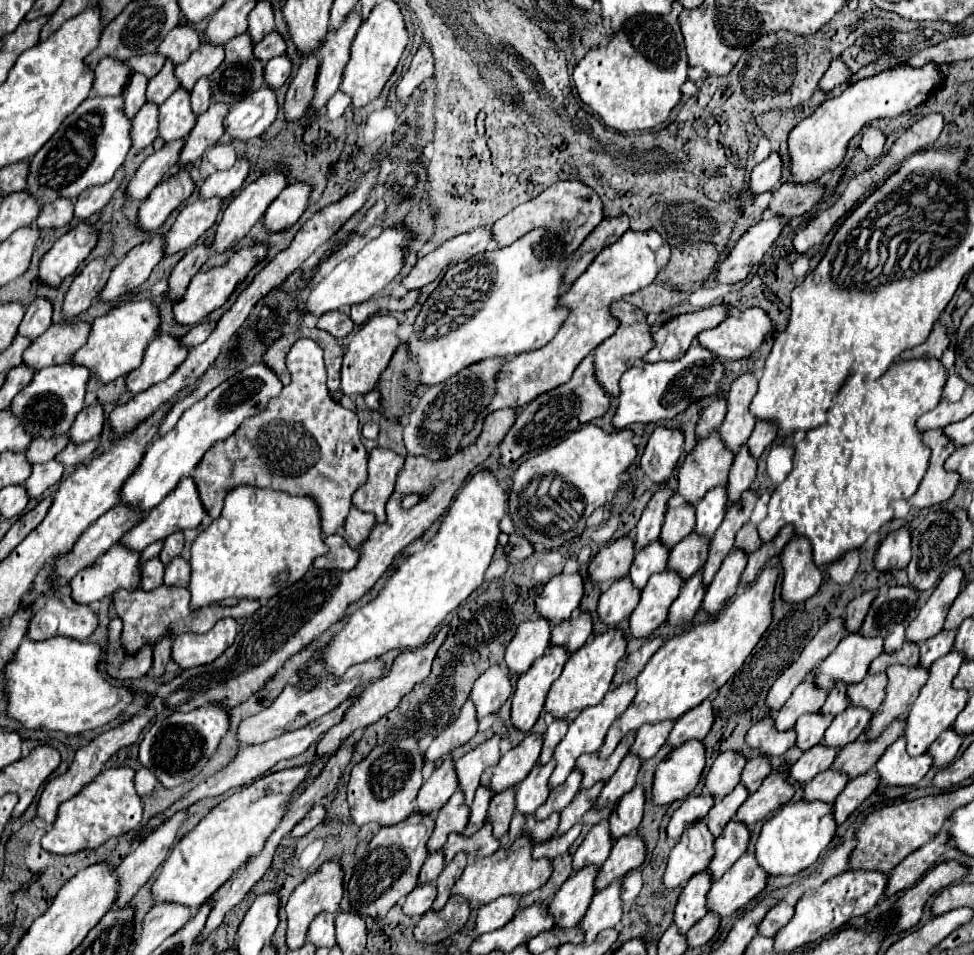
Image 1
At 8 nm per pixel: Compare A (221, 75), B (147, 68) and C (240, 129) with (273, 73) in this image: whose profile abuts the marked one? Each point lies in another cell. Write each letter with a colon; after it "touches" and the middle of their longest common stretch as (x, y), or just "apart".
A: touches (262, 73)
B: apart
C: touches (269, 87)

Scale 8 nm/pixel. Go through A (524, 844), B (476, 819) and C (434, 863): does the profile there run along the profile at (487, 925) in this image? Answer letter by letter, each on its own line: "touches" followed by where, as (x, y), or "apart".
A: touches (497, 897)
B: apart
C: apart

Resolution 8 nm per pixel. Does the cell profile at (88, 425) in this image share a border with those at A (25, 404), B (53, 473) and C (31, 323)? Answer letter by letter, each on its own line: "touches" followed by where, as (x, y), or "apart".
A: touches (74, 419)
B: apart
C: apart

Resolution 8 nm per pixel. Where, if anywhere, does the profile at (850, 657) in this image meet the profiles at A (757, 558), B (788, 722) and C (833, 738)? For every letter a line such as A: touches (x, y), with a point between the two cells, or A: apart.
A: apart
B: touches (818, 687)
C: apart

